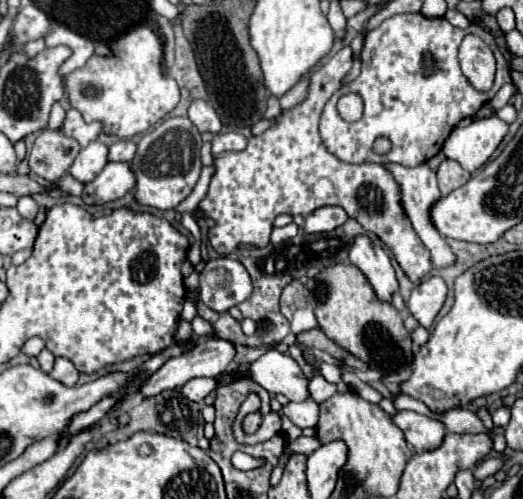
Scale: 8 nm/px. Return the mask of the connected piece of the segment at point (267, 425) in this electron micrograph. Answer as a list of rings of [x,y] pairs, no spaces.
[[[242,409],[242,411],[238,413],[238,417],[234,419],[234,439],[236,439],[238,443],[242,443],[242,445],[262,443],[262,441],[268,441],[268,439],[272,439],[274,435],[278,435],[278,433],[282,431],[280,413],[270,411],[268,415],[264,415],[264,419],[262,419],[262,423],[260,423],[260,429],[258,429],[256,433],[252,433],[252,435],[246,435],[246,433],[242,431],[242,417],[244,417],[246,413],[250,413],[250,411],[244,411],[244,409]]]

